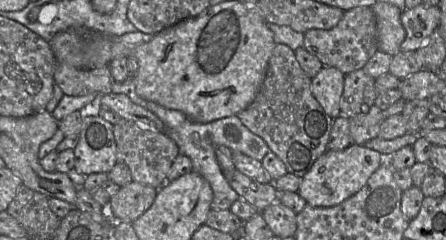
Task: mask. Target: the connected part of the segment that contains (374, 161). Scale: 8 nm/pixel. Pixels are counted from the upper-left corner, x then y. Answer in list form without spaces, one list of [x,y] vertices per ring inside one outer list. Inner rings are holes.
[[[351,144],[343,150],[327,150],[301,177],[298,194],[314,207],[333,207],[357,193],[384,163],[384,156],[365,145]]]

